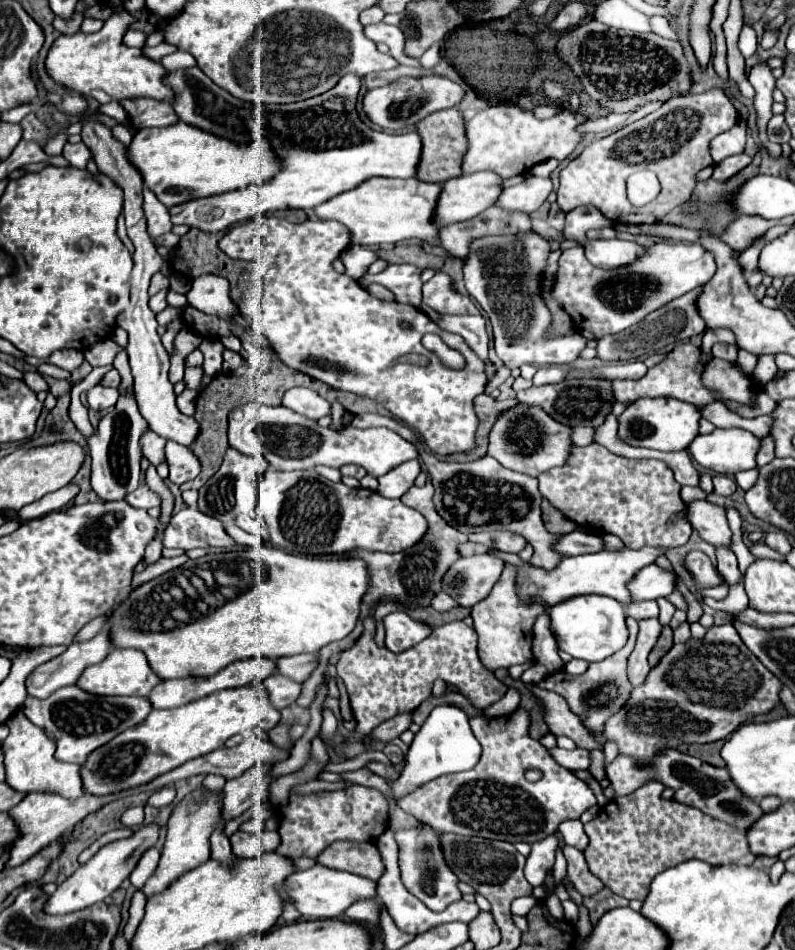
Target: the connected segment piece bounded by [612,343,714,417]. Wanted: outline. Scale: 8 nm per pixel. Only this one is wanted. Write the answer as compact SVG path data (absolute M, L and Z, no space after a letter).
M682 343L676 349L672 349L662 363L648 369L648 373L642 379L638 379L638 381L614 379L612 381L612 397L616 397L616 401L612 403L612 413L618 417L626 409L626 405L636 401L638 397L674 397L687 401L697 408L709 404L714 401L714 397L712 397L710 389L701 382L704 367L706 365L700 361L698 347L692 343Z

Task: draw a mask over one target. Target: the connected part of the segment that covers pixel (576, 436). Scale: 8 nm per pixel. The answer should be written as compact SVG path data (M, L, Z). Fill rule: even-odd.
M574 427L572 429L572 441L574 445L588 445L592 443L592 427Z

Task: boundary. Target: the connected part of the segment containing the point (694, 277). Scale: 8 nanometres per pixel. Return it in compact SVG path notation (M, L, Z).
M656 243L654 247L648 247L646 255L636 263L614 271L594 267L586 259L584 247L576 245L562 251L554 297L576 325L582 321L582 329L590 329L596 339L600 339L636 325L636 321L642 321L648 313L660 309L668 301L704 285L714 273L714 255L698 243Z

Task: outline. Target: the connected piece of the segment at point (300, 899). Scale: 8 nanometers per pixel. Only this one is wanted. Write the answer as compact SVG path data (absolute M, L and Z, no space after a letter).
M314 865L312 869L306 871L296 871L284 881L284 891L294 899L296 909L300 911L302 917L306 919L332 919L340 917L344 909L348 909L352 903L360 899L376 899L376 881L364 879L360 875L352 875L346 871L330 869L324 865Z

